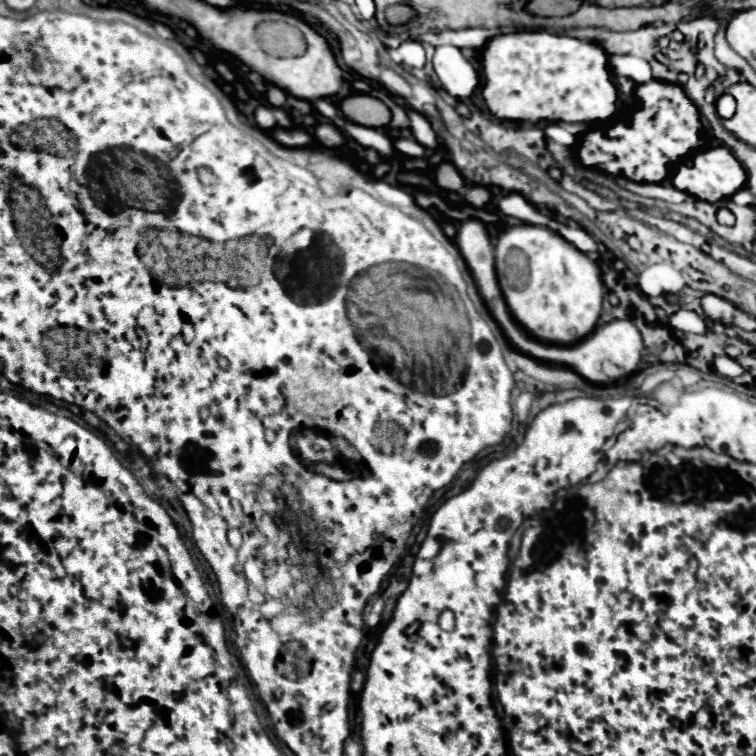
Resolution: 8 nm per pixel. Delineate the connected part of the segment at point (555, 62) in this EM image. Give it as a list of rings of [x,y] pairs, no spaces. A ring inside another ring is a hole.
[[[544,30],[502,34],[488,40],[482,52],[482,68],[486,76],[482,96],[498,118],[592,124],[608,120],[616,112],[618,88],[610,78],[608,52],[598,42],[554,36]]]

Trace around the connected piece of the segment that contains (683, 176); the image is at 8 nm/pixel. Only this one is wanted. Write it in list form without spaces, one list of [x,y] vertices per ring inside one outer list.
[[[718,146],[718,148],[710,148],[710,150],[694,154],[690,164],[682,164],[676,170],[676,174],[670,178],[670,182],[678,190],[684,190],[706,202],[720,202],[720,200],[734,196],[738,190],[742,190],[746,186],[746,180],[748,180],[748,174],[746,174],[744,166],[736,160],[732,150],[726,146]]]

